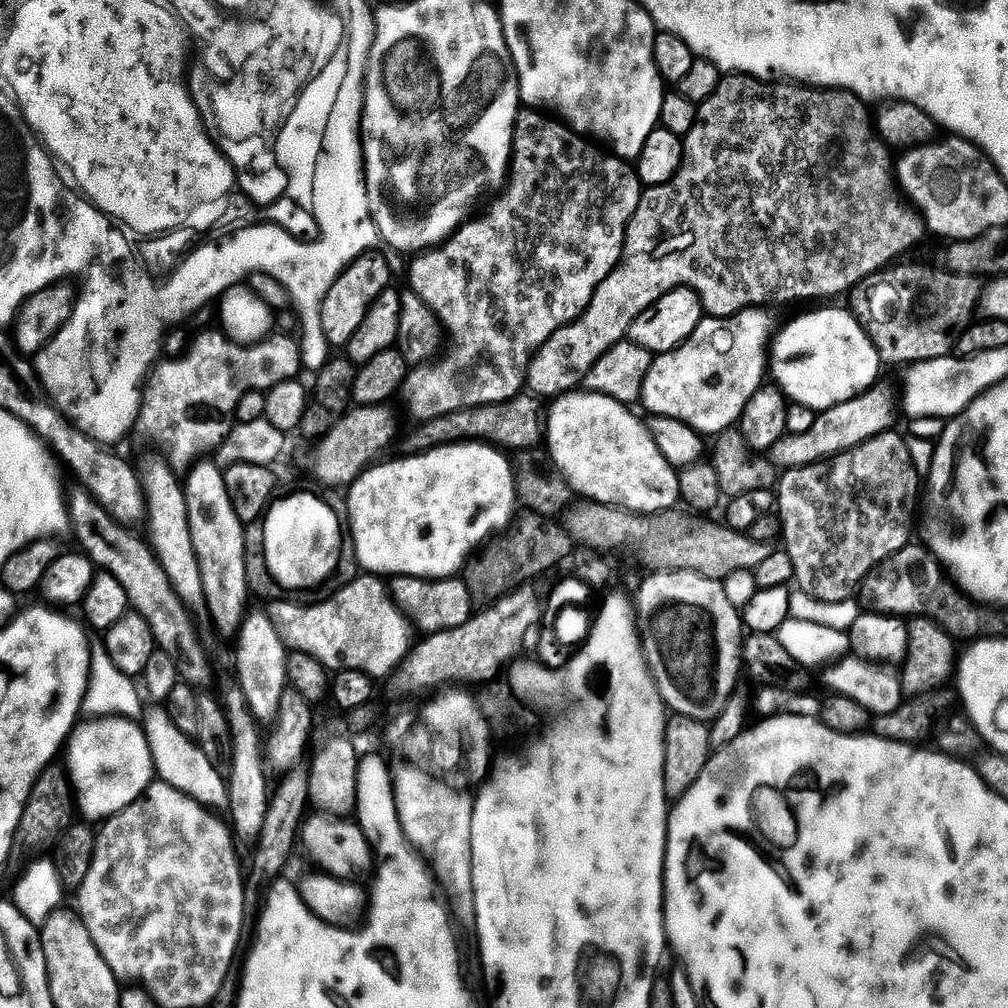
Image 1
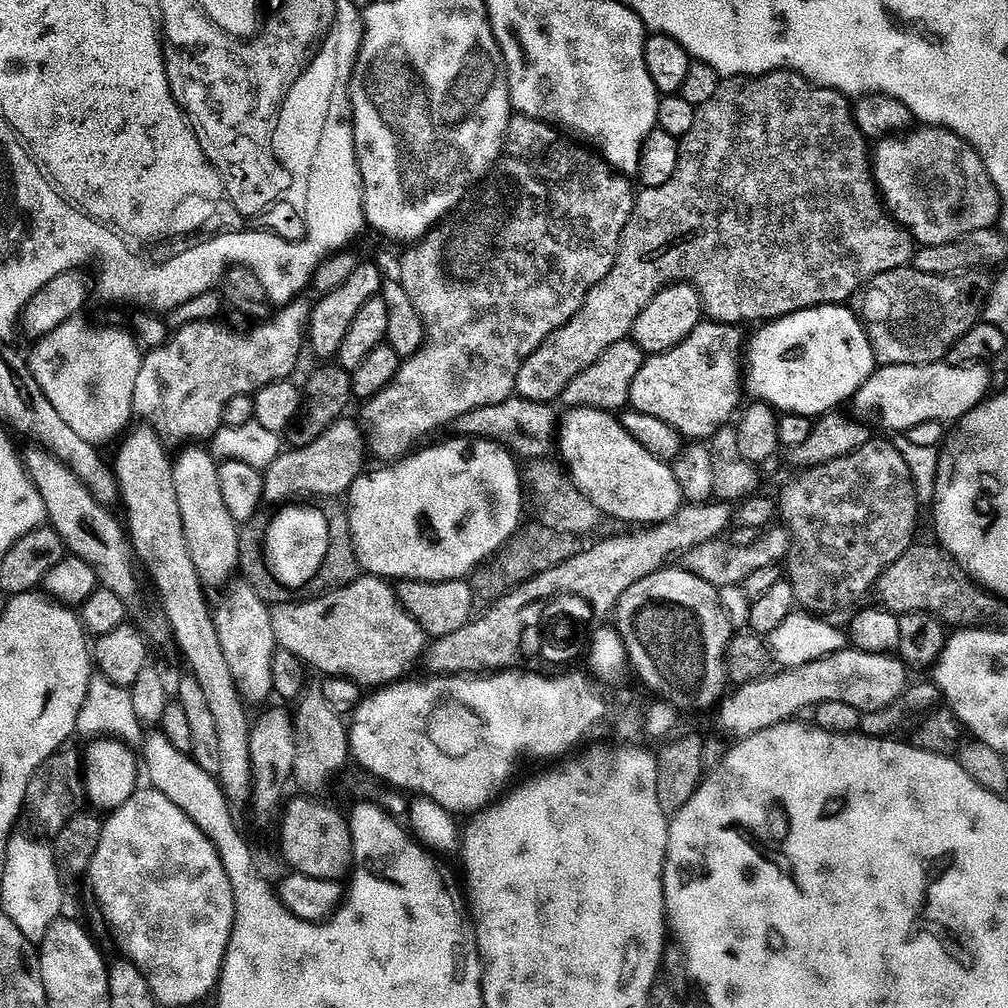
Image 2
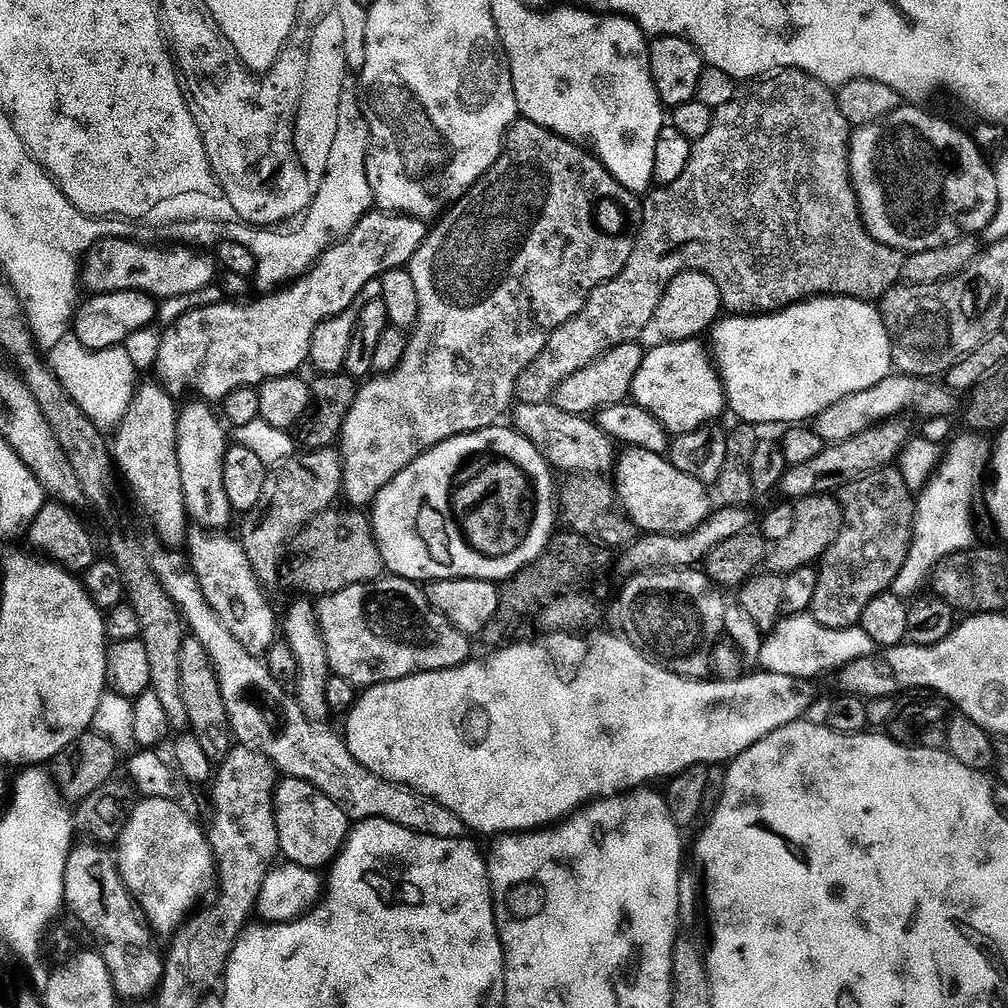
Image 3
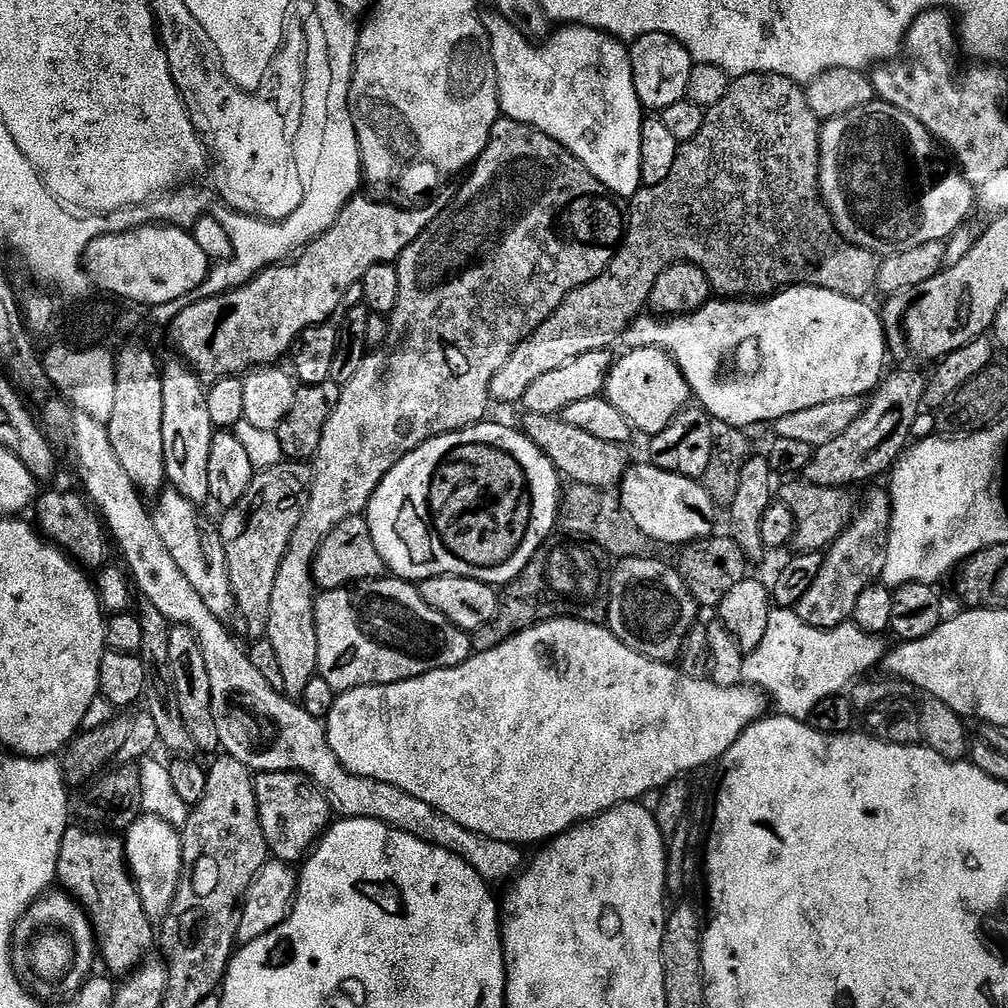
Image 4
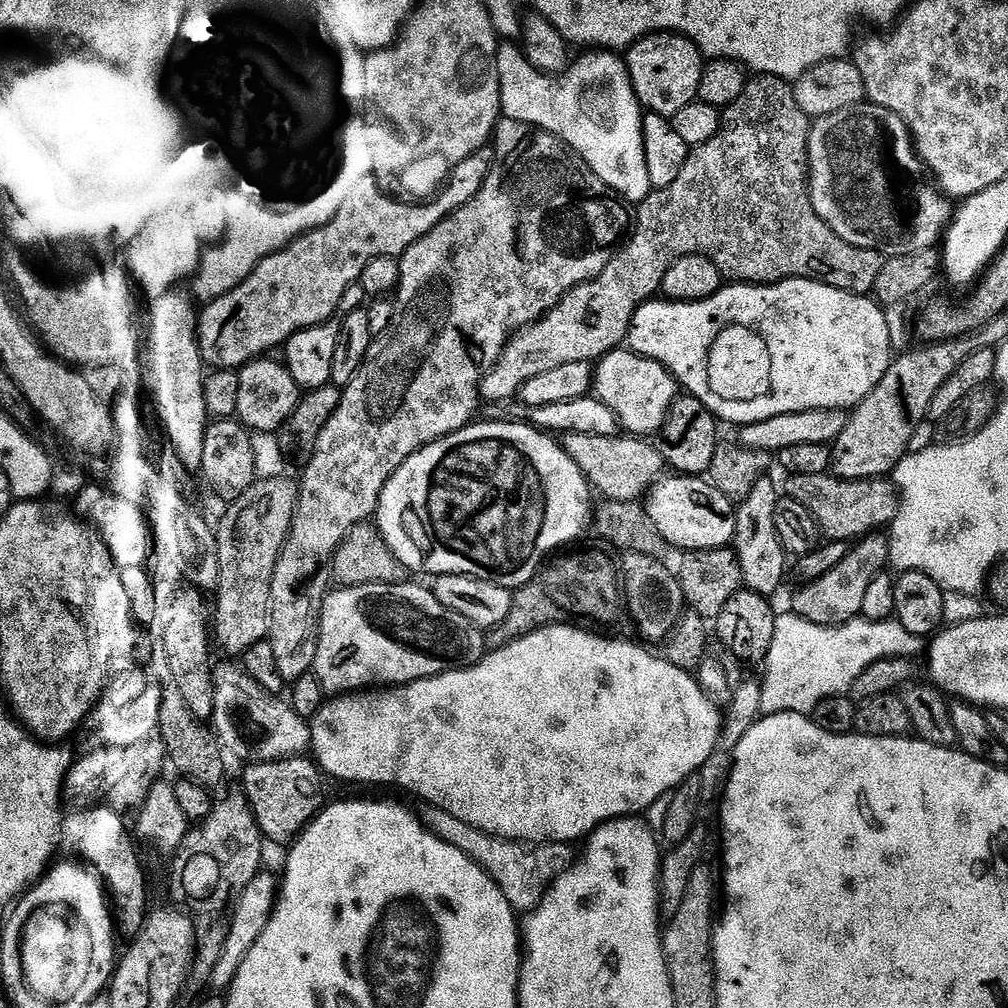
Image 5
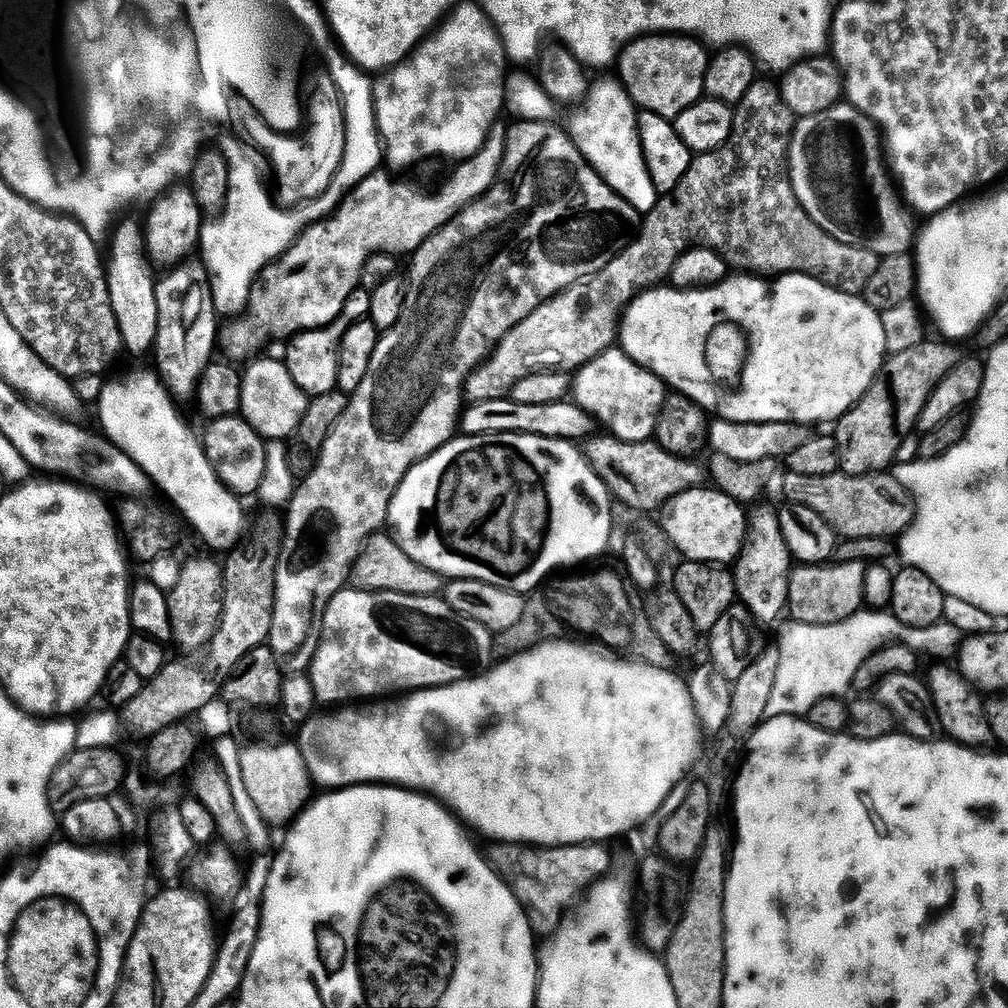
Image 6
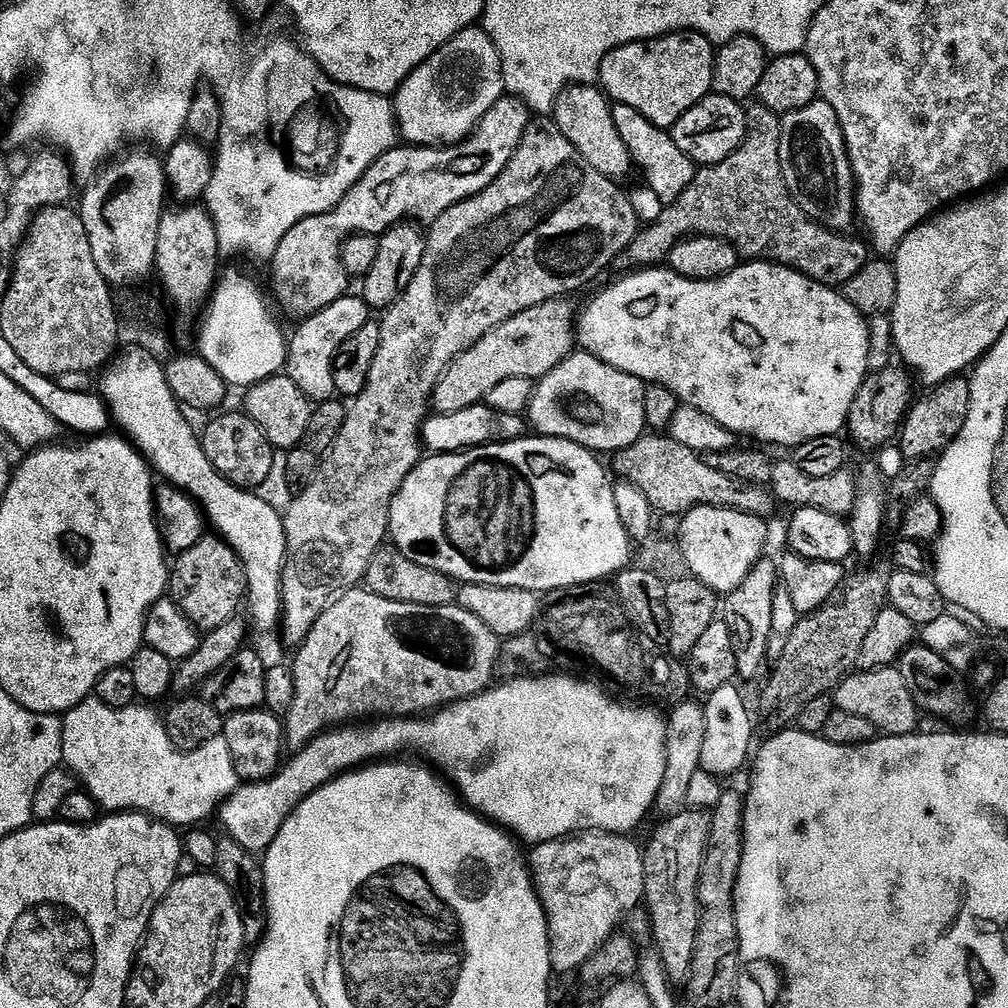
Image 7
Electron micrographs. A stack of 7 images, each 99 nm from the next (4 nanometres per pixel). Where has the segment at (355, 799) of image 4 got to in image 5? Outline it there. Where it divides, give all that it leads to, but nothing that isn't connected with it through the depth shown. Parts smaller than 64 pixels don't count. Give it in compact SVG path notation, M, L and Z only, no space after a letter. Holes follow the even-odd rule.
M499 838L485 839L485 844L480 844L474 851L474 859L481 865L485 872L492 877L492 880L500 888L500 892L512 905L517 913L527 914L537 908L545 892L551 888L552 883L561 873L568 871L573 863L571 847L568 844L557 844L555 842L545 843L543 846L527 846L522 842L511 842Z

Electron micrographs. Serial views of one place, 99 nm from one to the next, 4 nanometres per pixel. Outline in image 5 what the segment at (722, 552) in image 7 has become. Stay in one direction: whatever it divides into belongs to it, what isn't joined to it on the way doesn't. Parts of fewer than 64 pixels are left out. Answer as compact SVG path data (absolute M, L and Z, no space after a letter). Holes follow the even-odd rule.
M672 478L676 480L668 480L657 483L651 489L650 495L646 500L646 509L648 516L653 520L656 527L656 533L671 544L676 550L681 550L685 553L714 551L716 549L727 549L729 545L736 539L736 518L731 511L727 512L725 501L717 498L715 495L707 496L700 489L701 481L696 478Z

